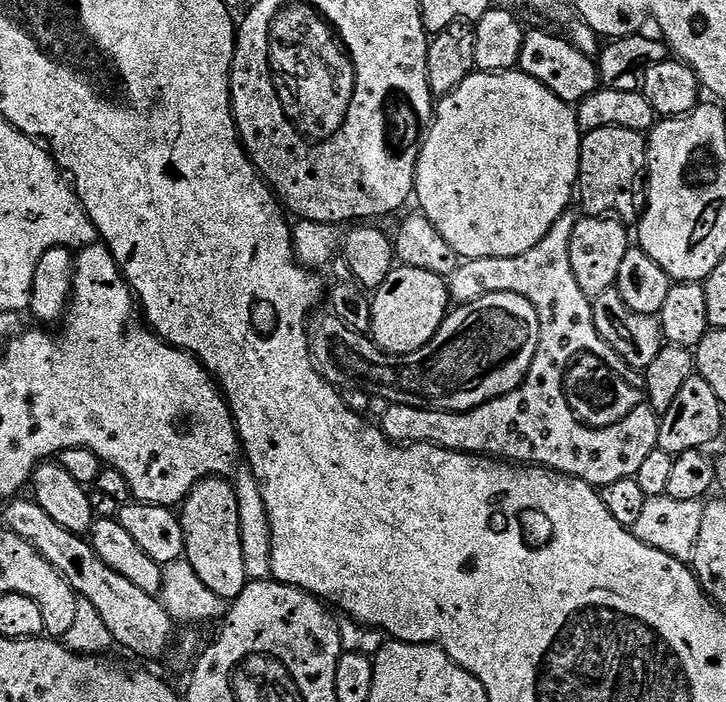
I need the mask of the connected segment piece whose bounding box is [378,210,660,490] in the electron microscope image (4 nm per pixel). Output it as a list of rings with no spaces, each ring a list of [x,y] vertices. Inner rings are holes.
[[[572,210],[563,212],[558,218],[558,222],[554,222],[554,226],[550,226],[550,234],[546,234],[546,238],[542,238],[542,242],[538,242],[538,246],[534,246],[534,250],[526,250],[526,254],[518,254],[514,258],[464,260],[460,269],[453,276],[447,277],[449,297],[475,298],[486,292],[519,292],[522,298],[526,298],[526,302],[530,302],[530,306],[534,306],[540,323],[540,337],[538,338],[536,357],[524,381],[510,394],[500,396],[497,400],[491,400],[477,408],[471,408],[468,412],[433,412],[431,408],[388,404],[385,407],[384,417],[378,420],[378,427],[389,440],[393,440],[396,444],[436,444],[440,448],[448,448],[452,452],[470,452],[478,456],[490,456],[505,462],[515,462],[521,466],[551,468],[554,472],[578,478],[597,490],[606,487],[610,482],[633,479],[638,474],[638,469],[642,467],[642,461],[657,448],[658,430],[660,429],[658,413],[648,405],[642,395],[644,392],[643,375],[637,369],[631,368],[626,362],[622,362],[622,358],[618,358],[618,354],[614,354],[614,350],[610,350],[610,346],[606,346],[606,342],[602,342],[602,334],[598,334],[598,330],[594,326],[592,300],[584,293],[582,286],[578,286],[578,278],[574,278],[574,266],[570,266],[570,242],[578,219],[577,213],[574,214],[574,212]]]

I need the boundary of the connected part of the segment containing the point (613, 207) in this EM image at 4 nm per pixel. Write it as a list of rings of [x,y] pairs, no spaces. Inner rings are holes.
[[[599,128],[583,133],[580,141],[580,179],[578,204],[590,216],[635,221],[642,212],[642,197],[646,192],[648,142],[632,128]]]

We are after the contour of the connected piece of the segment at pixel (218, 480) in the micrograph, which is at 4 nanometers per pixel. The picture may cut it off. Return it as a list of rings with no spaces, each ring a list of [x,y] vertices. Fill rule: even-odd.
[[[208,477],[200,480],[181,505],[180,525],[183,528],[184,558],[194,567],[194,572],[203,583],[225,602],[236,599],[250,582],[246,570],[244,548],[241,546],[240,501],[231,481],[223,477]]]

